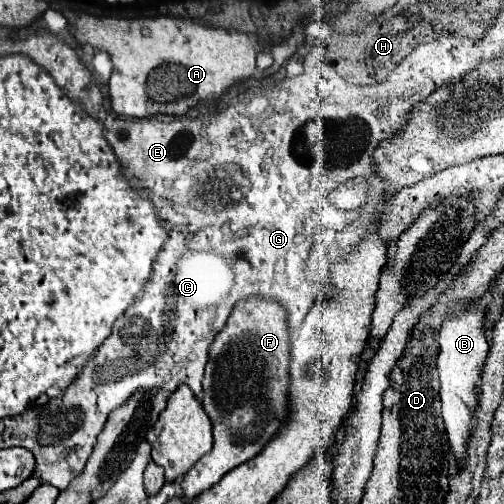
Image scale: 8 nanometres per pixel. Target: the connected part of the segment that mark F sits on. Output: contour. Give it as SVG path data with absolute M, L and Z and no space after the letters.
M263 295L241 299L209 349L203 375L203 407L213 423L213 449L183 477L183 497L197 497L225 473L253 459L277 435L289 415L289 361L291 329L281 303Z

